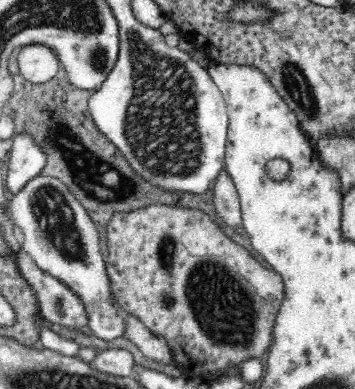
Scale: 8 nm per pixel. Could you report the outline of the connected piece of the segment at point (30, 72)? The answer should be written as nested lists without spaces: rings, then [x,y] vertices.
[[[35,42],[33,45],[24,46],[18,56],[20,76],[29,82],[47,82],[54,78],[61,68],[55,55]]]

